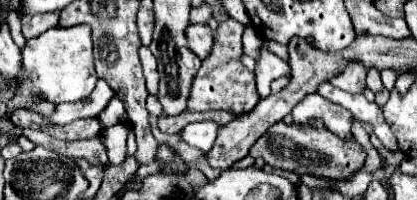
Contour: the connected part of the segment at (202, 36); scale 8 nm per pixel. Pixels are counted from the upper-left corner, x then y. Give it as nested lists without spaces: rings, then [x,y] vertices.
[[[189,25],[185,29],[185,37],[189,41],[189,49],[199,57],[205,59],[211,51],[211,43],[213,43],[213,35],[209,25]]]

